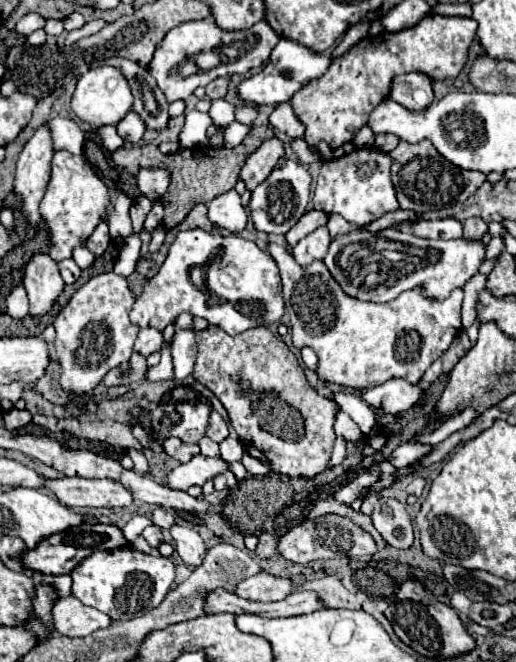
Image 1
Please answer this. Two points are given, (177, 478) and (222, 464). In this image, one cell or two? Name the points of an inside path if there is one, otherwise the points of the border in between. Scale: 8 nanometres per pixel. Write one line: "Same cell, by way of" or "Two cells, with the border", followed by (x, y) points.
Same cell, by way of (199, 471)

